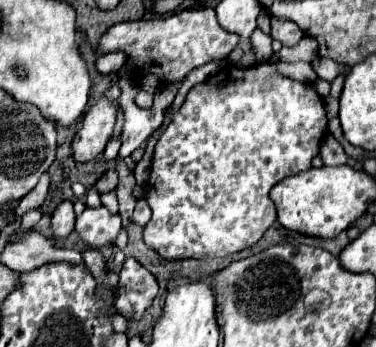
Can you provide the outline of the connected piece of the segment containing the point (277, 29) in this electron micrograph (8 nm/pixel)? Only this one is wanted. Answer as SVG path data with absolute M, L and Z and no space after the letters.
M272 20L272 34L270 36L288 48L294 48L304 38L300 28L296 24L292 24L290 20L286 20L286 22L284 20Z

